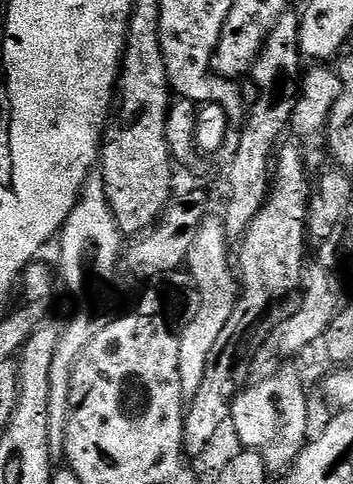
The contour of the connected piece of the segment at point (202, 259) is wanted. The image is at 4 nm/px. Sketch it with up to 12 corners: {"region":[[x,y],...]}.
{"region":[[209,216],[184,269],[197,307],[179,333],[179,384],[199,392],[243,289],[231,239]]}

